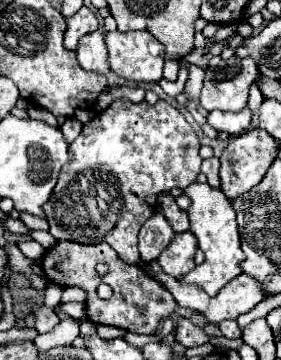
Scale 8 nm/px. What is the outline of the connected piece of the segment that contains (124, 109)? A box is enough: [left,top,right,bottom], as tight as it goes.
[44,99,202,265]

